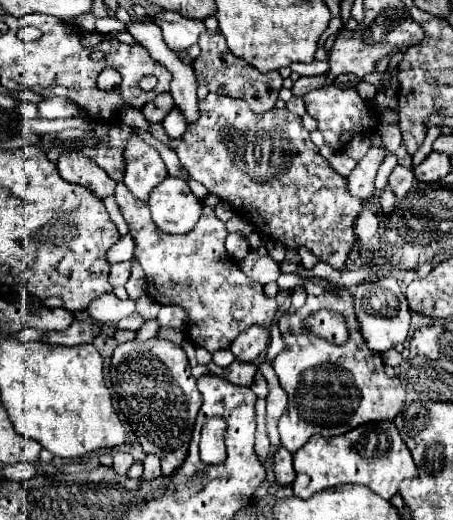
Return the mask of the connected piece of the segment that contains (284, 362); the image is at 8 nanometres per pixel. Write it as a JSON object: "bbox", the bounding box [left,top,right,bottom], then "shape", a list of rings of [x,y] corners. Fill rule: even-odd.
{"bbox":[272,283,406,453],"shape":[[[306,283],[306,293],[308,299],[304,303],[304,307],[300,307],[296,313],[284,313],[278,321],[278,329],[280,335],[284,339],[284,343],[288,345],[286,351],[278,353],[276,359],[272,361],[272,367],[276,371],[276,377],[282,385],[282,389],[288,393],[288,407],[284,411],[284,415],[278,421],[278,433],[280,433],[280,443],[282,447],[286,447],[290,453],[296,453],[312,435],[322,435],[322,437],[332,437],[332,435],[342,435],[354,427],[360,427],[364,423],[372,423],[372,421],[392,421],[398,411],[402,409],[402,401],[406,397],[406,391],[402,389],[398,377],[390,379],[384,373],[384,363],[382,357],[378,353],[372,353],[360,331],[356,329],[356,315],[354,315],[354,305],[352,305],[352,295],[342,291],[338,297],[326,293],[320,285],[314,283]],[[322,309],[330,309],[340,313],[346,319],[348,325],[348,341],[344,345],[332,345],[330,341],[314,335],[312,331],[308,331],[304,327],[306,319]]]}

